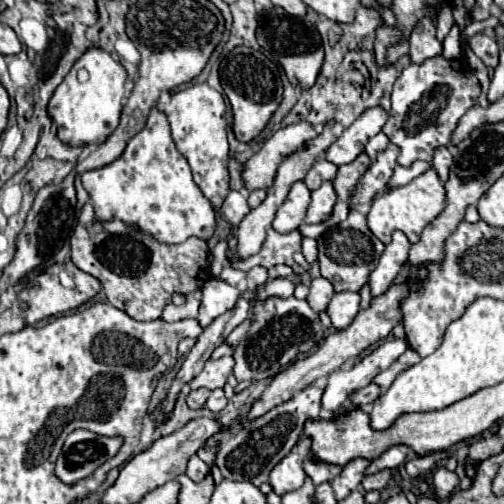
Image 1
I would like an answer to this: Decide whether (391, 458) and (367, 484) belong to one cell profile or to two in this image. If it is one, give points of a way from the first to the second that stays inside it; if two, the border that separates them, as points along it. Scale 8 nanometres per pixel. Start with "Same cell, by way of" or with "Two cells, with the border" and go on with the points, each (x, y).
Two cells, with the border (365, 475), (376, 474), (376, 472), (380, 472), (380, 470), (384, 469), (392, 469), (394, 471)

